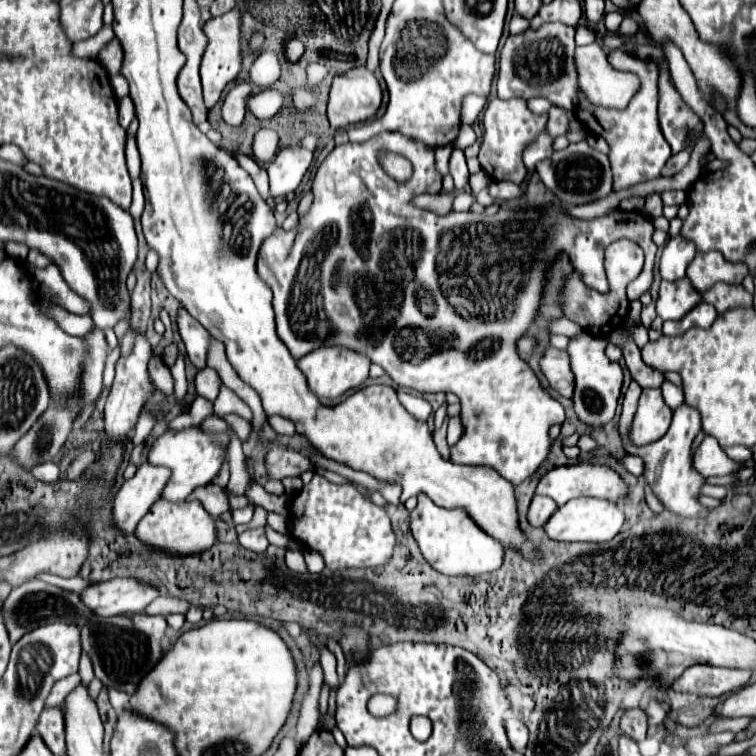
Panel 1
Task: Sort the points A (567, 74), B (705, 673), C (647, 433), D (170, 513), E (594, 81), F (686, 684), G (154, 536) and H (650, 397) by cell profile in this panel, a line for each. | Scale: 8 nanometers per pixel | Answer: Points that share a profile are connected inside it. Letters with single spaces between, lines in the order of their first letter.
A
B F
C H
D G
E

